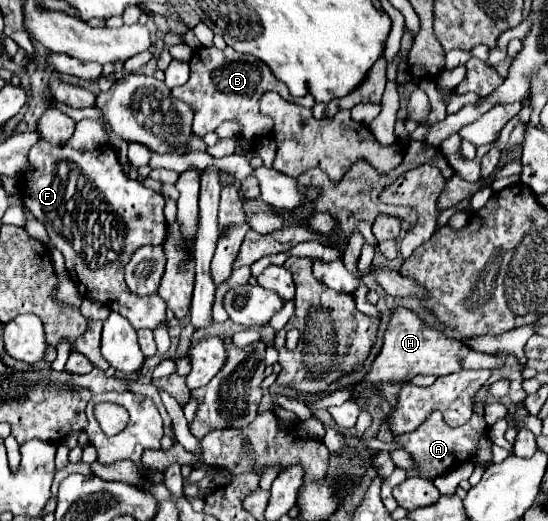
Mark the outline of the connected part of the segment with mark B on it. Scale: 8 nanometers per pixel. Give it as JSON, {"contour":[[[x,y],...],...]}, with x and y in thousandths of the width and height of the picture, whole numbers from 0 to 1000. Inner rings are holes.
{"contour":[[[394,88],[383,92],[361,92],[350,107],[350,138],[347,154],[336,165],[314,169],[314,184],[350,200],[358,207],[358,230],[354,230],[354,253],[358,261],[372,261],[380,253],[391,253],[409,230],[427,230],[438,238],[438,261],[453,276],[467,276],[478,261],[496,261],[496,238],[493,230],[474,215],[474,184],[485,177],[507,177],[518,192],[547,200],[547,203],[573,203],[573,188],[566,180],[540,188],[504,154],[493,138],[493,131],[467,115],[464,107],[438,104],[423,92],[398,96]]]}

